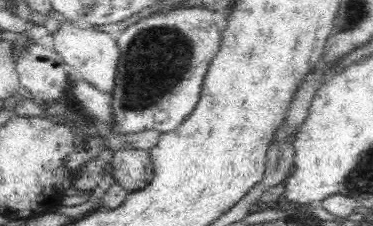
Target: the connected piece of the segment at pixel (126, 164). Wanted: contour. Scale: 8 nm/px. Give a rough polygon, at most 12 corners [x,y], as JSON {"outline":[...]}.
{"outline":[[149,151],[113,154],[116,183],[127,194],[155,174]]}

